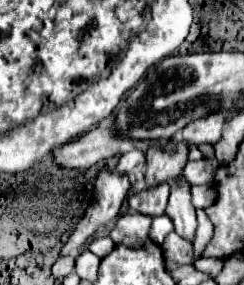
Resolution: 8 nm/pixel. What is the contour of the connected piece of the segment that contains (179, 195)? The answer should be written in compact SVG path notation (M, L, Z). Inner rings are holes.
M180 176L180 180L170 184L170 202L166 208L168 218L174 222L174 230L188 238L194 240L196 232L196 208L192 206L192 192L190 192L190 182Z

